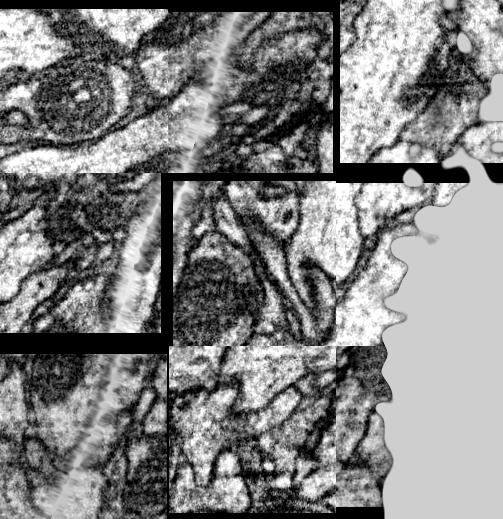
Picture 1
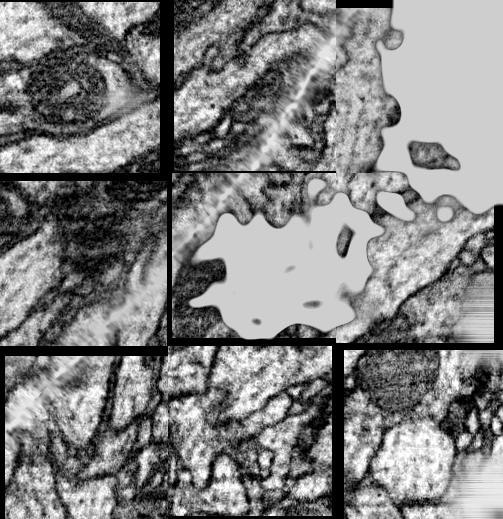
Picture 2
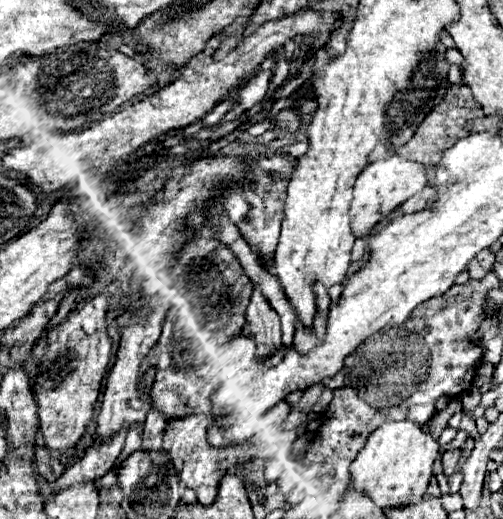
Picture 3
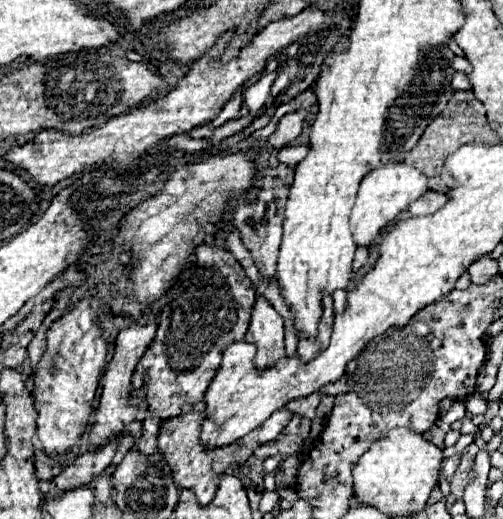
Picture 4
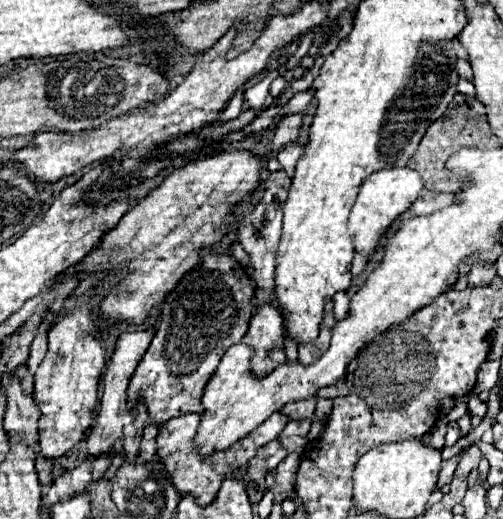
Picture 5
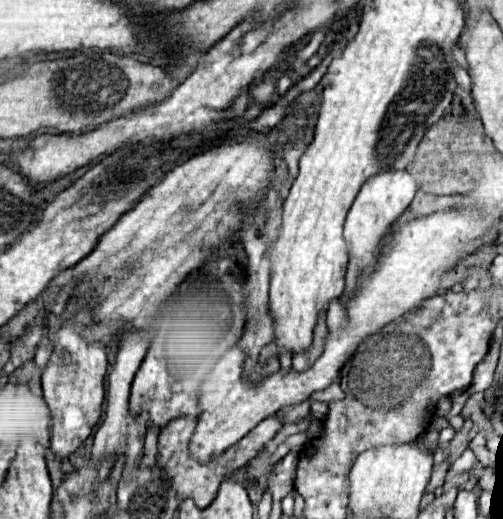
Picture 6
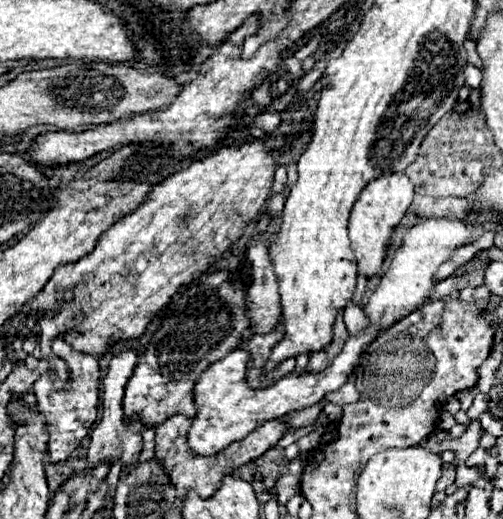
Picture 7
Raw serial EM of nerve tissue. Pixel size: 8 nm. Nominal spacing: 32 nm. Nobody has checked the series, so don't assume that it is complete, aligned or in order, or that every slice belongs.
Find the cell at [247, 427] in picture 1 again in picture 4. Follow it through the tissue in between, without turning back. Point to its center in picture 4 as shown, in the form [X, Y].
[200, 470]

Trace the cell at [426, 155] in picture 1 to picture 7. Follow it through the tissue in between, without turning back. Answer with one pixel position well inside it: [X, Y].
[382, 206]

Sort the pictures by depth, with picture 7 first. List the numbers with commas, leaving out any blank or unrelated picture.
7, 6, 5, 4, 3, 2, 1

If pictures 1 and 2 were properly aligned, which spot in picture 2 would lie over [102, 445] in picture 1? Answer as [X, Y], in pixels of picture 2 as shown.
[119, 447]

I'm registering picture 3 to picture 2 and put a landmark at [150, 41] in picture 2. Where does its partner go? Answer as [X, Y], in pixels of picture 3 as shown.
[163, 30]

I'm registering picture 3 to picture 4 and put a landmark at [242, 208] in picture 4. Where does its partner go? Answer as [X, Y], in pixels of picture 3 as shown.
[239, 204]

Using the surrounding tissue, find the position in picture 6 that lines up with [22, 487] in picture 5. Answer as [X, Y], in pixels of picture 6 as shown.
[33, 481]

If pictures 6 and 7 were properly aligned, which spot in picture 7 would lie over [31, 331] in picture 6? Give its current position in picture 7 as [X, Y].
[23, 338]

